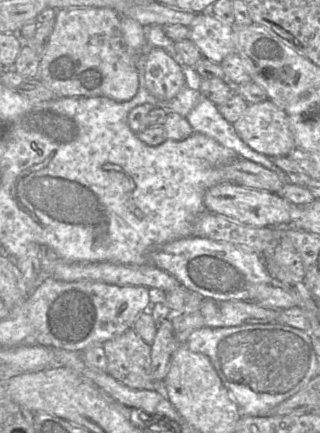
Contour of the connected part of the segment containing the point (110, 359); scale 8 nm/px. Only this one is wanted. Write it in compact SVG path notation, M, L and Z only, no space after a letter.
M133 329L104 342L102 346L107 357L106 372L117 381L137 390L162 390L162 383L156 382L152 377L151 346Z

